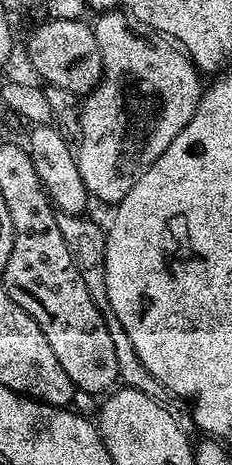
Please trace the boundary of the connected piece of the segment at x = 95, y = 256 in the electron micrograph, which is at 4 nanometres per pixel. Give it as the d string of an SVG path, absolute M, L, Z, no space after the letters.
M58 213L58 226L60 235L64 238L64 243L68 243L68 251L74 260L74 266L78 268L78 274L84 279L84 287L88 287L88 295L92 295L92 303L100 311L104 323L108 327L108 335L112 335L112 343L116 351L116 363L118 364L118 375L121 384L127 389L144 391L152 399L162 401L167 396L166 388L140 363L140 355L136 355L136 347L132 347L132 339L120 327L120 319L116 319L116 311L108 303L108 291L106 290L106 235L103 226L98 226L96 222L89 221L89 216L68 215Z

